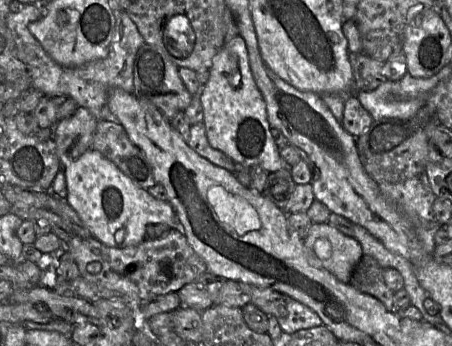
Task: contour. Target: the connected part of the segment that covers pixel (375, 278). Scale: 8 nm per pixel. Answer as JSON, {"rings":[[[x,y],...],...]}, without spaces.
{"rings":[[[364,254],[354,268],[349,284],[360,292],[375,297],[388,311],[394,312],[395,292],[386,286],[383,270],[373,257]]]}

